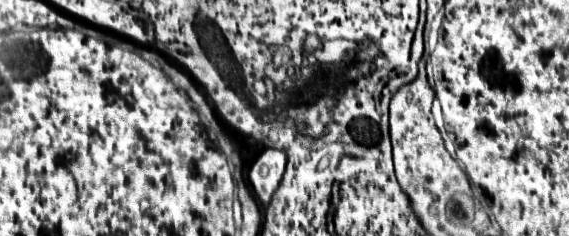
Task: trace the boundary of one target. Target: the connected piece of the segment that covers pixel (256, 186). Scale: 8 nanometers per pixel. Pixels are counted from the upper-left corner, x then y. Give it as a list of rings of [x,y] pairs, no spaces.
[[[266,149],[250,169],[250,185],[262,205],[270,203],[270,197],[280,185],[286,167],[286,153],[280,149]]]

